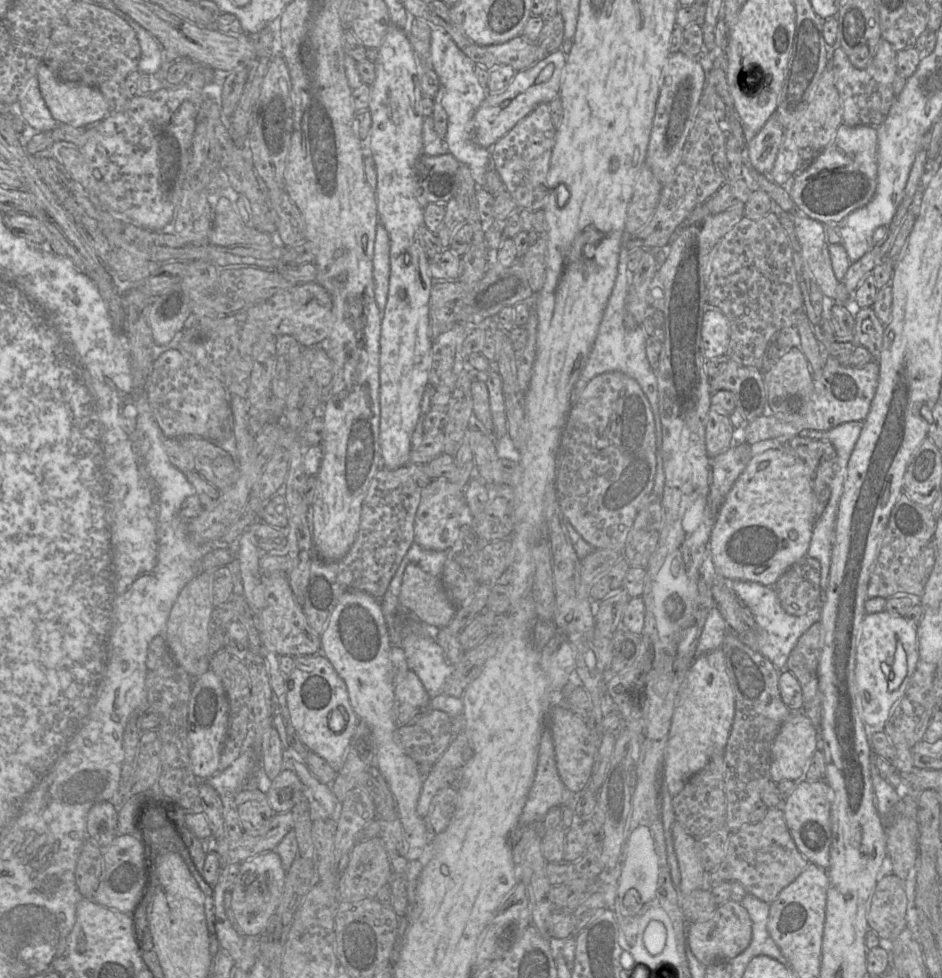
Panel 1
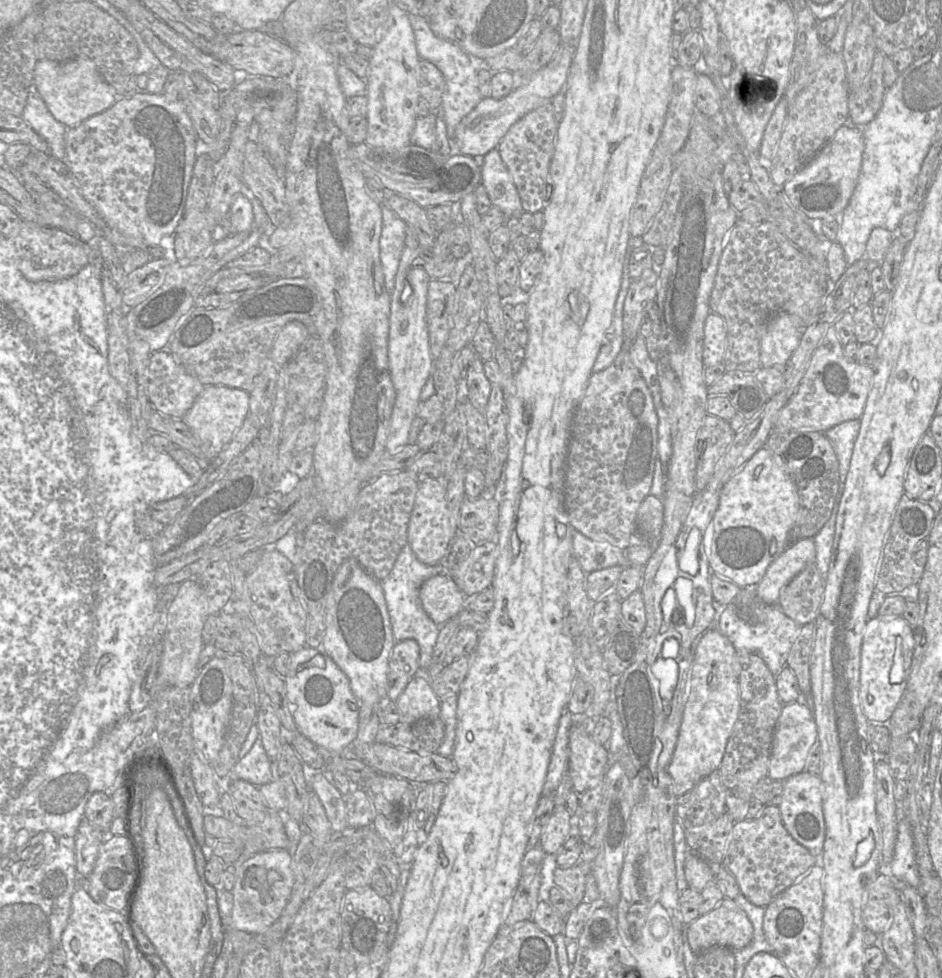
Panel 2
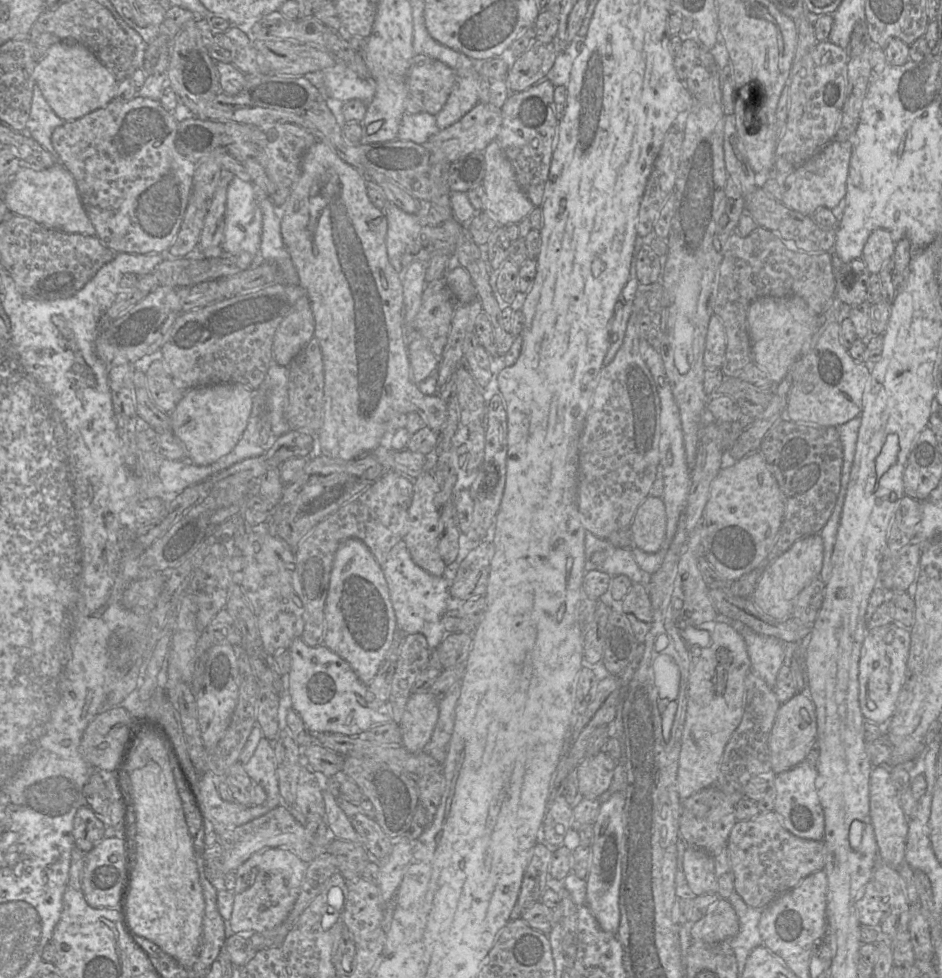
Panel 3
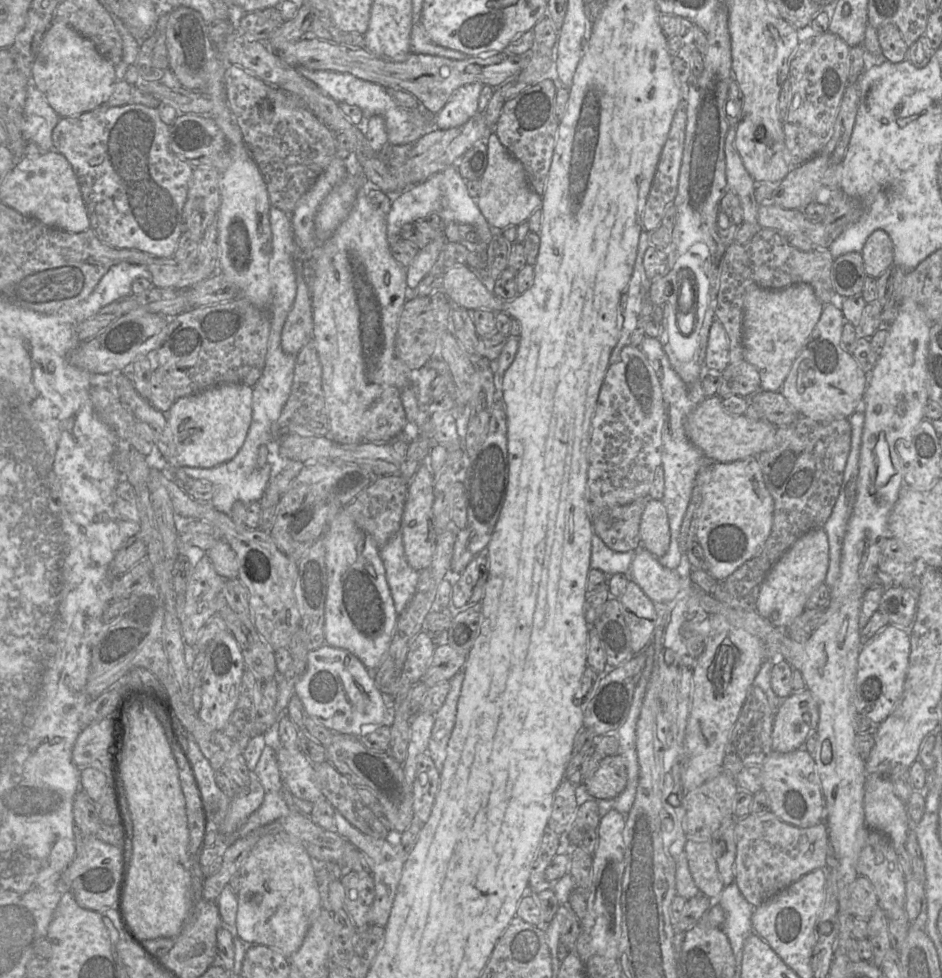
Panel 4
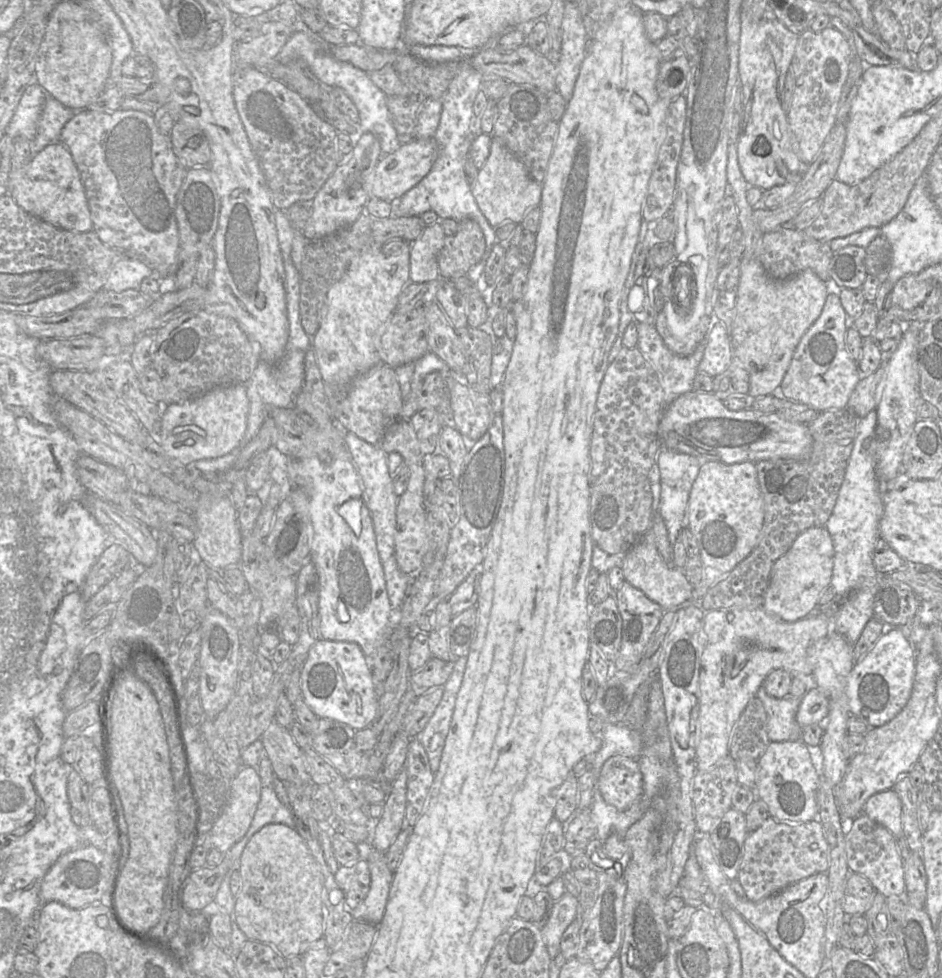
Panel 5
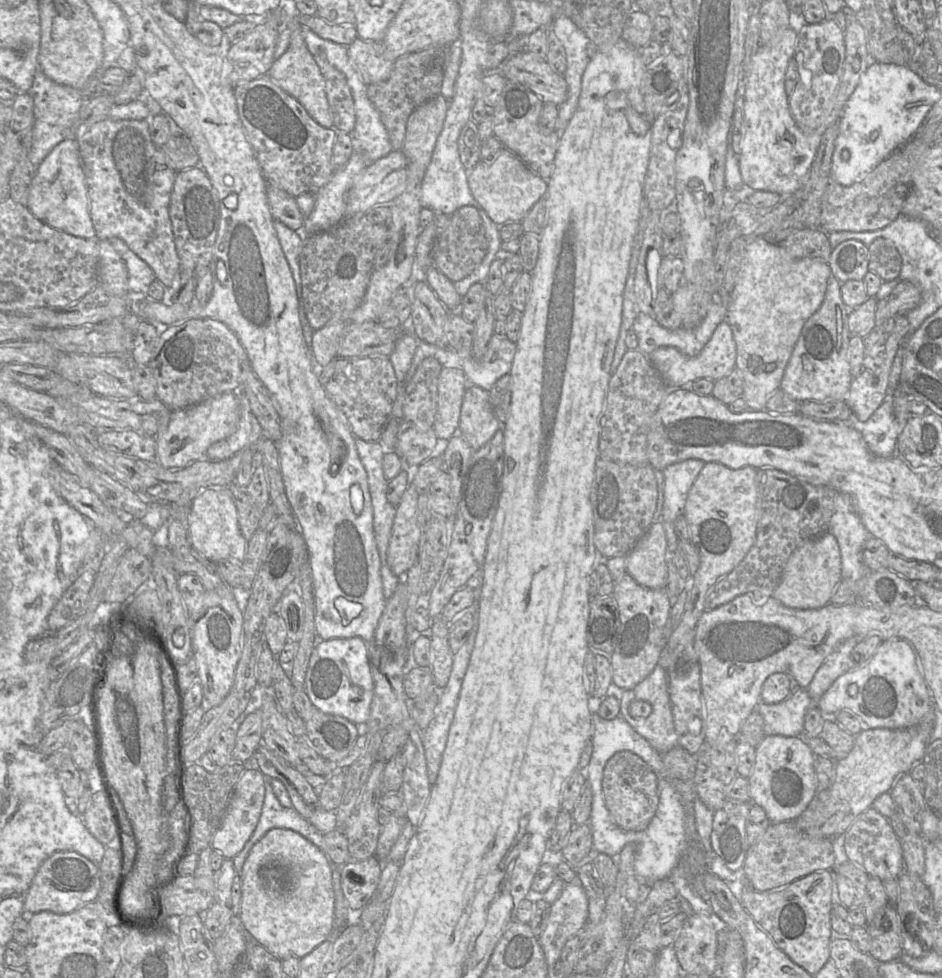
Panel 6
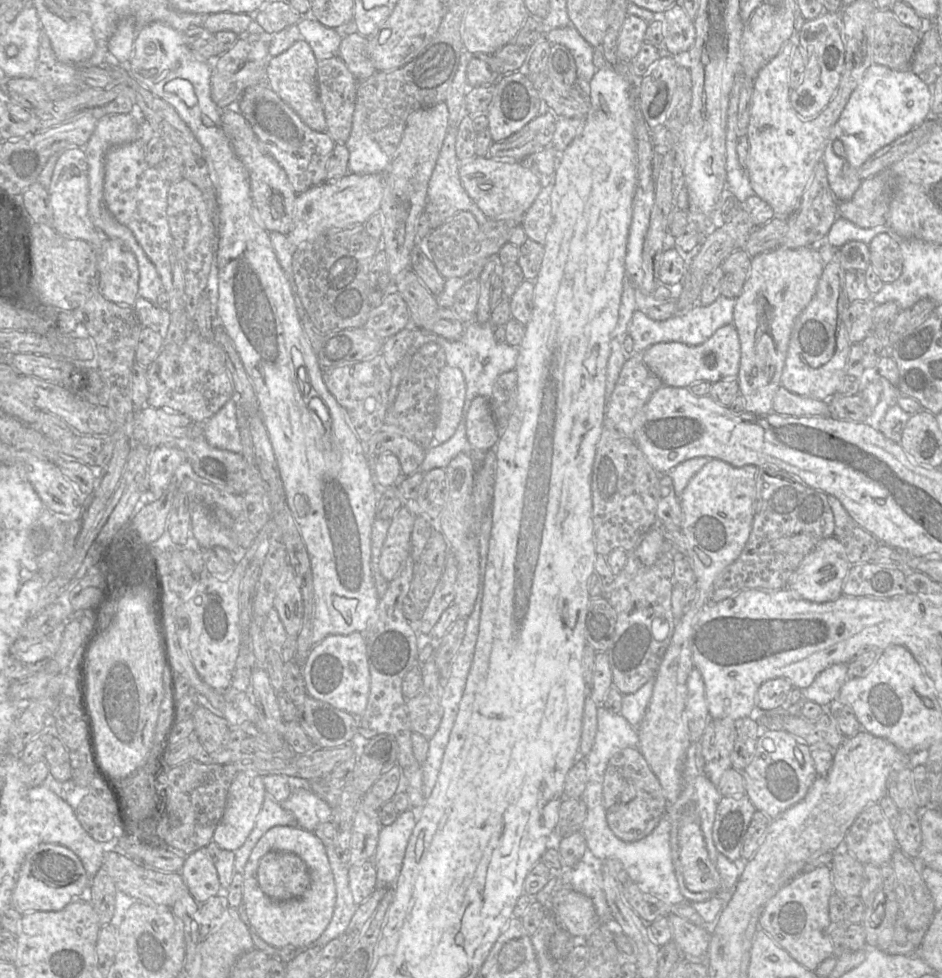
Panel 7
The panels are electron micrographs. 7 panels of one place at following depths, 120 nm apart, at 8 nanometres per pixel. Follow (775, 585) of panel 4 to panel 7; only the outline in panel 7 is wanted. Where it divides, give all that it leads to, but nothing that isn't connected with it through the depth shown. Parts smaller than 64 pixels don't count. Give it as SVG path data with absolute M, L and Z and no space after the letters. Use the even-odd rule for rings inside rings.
M831 536L823 539L805 556L791 575L787 587L807 601L815 603L830 602L842 595L842 586L850 566L843 545L835 536Z

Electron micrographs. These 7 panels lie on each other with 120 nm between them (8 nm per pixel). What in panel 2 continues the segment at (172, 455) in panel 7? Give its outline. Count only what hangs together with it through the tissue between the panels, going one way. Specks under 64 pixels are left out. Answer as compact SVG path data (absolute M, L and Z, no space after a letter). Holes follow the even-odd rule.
M223 385L205 386L193 406L182 420L189 426L205 460L213 460L231 441L233 435L249 414L250 395L248 392Z

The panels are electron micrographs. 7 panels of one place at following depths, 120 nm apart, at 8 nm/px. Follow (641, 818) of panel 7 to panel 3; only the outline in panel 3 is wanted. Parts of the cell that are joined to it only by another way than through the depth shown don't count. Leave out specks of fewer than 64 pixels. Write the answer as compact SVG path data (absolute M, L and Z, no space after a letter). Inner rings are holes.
M603 751L594 756L586 756L576 768L578 790L583 797L598 798L605 793L612 783L616 766L617 761Z

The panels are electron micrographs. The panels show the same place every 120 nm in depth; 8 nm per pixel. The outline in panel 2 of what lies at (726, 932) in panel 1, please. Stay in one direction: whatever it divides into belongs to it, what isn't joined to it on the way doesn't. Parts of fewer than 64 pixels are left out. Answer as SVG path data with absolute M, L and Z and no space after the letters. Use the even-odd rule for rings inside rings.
M724 898L713 910L699 916L687 927L687 939L694 954L713 946L733 951L746 947L753 938L753 925L744 910Z

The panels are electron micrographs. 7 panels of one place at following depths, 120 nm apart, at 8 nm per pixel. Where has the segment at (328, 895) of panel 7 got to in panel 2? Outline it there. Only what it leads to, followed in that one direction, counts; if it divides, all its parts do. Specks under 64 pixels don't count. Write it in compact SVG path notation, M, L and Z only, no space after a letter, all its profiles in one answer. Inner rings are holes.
M270 849L241 859L236 868L232 889L231 927L244 932L260 933L270 927L286 907L294 885L291 867L292 853L285 849Z

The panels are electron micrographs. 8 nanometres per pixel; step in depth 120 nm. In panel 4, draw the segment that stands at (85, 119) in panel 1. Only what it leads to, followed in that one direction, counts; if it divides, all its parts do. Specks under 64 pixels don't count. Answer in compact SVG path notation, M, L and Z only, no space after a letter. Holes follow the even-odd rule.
M52 21L35 56L31 80L61 117L90 112L106 103L117 82L115 65L101 56L91 40L63 21Z

